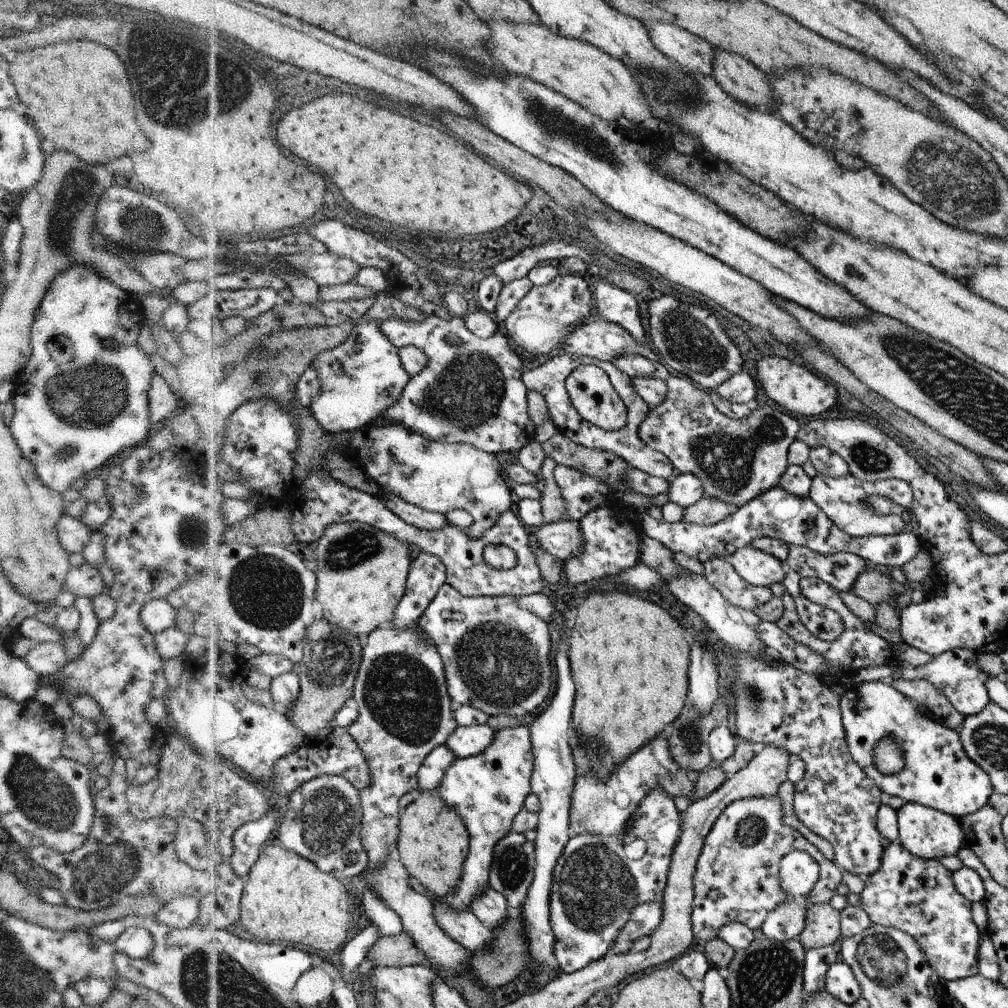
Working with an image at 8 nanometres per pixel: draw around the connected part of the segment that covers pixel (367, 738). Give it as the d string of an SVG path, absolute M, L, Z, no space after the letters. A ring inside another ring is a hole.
M385 626L372 632L366 639L362 668L355 686L355 701L361 710L360 718L347 727L354 740L360 744L371 762L374 782L370 788L361 790L366 820L363 833L364 844L370 856L372 870L386 866L392 860L392 854L398 851L398 840L402 834L400 824L403 820L400 800L416 791L421 791L420 769L426 759L438 748L451 739L456 732L457 722L455 702L450 696L447 666L437 643L426 636L420 626L408 630L396 630L394 626Z

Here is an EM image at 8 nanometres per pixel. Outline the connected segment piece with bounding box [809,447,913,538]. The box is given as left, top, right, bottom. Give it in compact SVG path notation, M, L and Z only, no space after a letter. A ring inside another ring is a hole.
M812 447L809 458L817 472L812 479L809 496L831 517L840 530L844 530L850 536L862 538L868 535L894 535L908 529L906 515L876 514L864 504L868 496L874 495L885 496L892 502L901 502L905 499L910 501L913 496L908 482L898 479L876 482L860 480L849 473L848 464L842 456L826 447Z

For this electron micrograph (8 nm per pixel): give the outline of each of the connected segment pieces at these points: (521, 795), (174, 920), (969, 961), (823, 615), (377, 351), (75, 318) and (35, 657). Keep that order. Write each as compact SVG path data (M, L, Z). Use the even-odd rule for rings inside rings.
M527 726L495 731L494 742L482 754L456 759L456 764L446 772L446 778L439 788L446 804L456 810L460 820L464 820L471 836L470 854L456 892L441 899L444 904L456 908L456 912L470 911L472 900L478 894L484 894L484 888L488 888L495 848L511 831L514 817L520 812L524 798L530 794L530 776L533 775L532 768L535 768L530 731Z
M194 896L175 898L165 903L154 919L172 928L189 929L196 925L196 918L200 914L200 901Z
M888 844L883 863L875 875L864 878L866 888L858 895L857 905L864 909L871 924L898 928L910 934L924 952L928 964L936 970L940 980L951 982L978 974L978 942L980 932L970 914L970 901L960 893L952 880L952 872L940 860L923 859L908 852L901 844Z
M799 597L797 612L803 624L807 625L808 632L815 634L823 641L834 642L844 632L844 622L829 608L809 605Z
M362 320L352 331L352 336L338 348L324 352L313 361L319 370L324 389L316 396L312 408L314 421L322 424L329 432L364 429L369 427L379 415L386 414L394 408L412 375L406 368L398 348L384 330L378 320Z
M78 264L62 272L50 282L30 332L32 356L14 380L15 411L10 430L22 454L36 466L44 486L62 494L74 480L90 470L103 471L108 458L124 448L140 446L149 438L152 425L148 391L155 372L151 356L138 346L138 336L145 324L143 309L137 296L130 294L94 272L90 266ZM112 338L120 348L104 348L102 342Z
M46 641L40 642L28 654L21 658L39 675L56 674L66 666L70 659L62 643Z

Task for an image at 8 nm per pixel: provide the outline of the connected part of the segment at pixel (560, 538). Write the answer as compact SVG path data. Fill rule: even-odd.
M563 520L533 529L534 543L563 563L584 552L583 530L579 522Z

